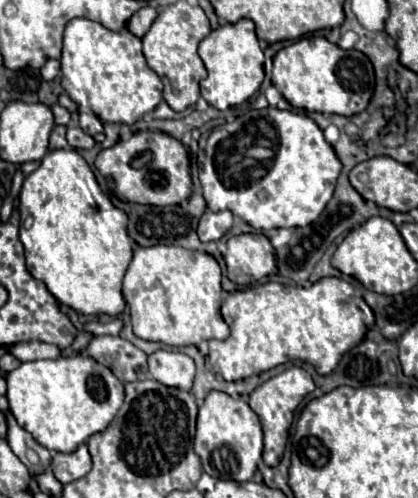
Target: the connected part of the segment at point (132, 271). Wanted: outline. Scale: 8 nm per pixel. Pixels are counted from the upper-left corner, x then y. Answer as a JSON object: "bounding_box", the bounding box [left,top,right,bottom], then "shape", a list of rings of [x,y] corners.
{"bounding_box":[122,246,230,346],"shape":[[[182,246],[136,248],[122,282],[122,294],[130,308],[134,334],[170,346],[188,346],[202,340],[224,340],[230,334],[220,314],[220,266],[214,256]]]}

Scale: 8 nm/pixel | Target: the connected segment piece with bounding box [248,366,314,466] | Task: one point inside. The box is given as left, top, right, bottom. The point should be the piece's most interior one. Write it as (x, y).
(274, 401)

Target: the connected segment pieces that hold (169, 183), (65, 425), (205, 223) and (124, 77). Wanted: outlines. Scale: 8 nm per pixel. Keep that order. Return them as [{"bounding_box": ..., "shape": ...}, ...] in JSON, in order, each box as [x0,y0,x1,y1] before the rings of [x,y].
[{"bounding_box":[94,132,192,206],"shape":[[[136,132],[130,140],[120,140],[112,148],[100,150],[94,164],[104,178],[112,180],[116,196],[128,202],[170,206],[186,200],[192,190],[188,152],[180,140],[164,132]]]},{"bounding_box":[6,356,124,452],"shape":[[[58,356],[54,360],[34,360],[24,362],[16,370],[6,376],[8,392],[6,398],[10,402],[10,412],[16,422],[28,430],[36,442],[40,442],[48,450],[56,452],[72,452],[76,446],[84,444],[94,432],[100,432],[112,422],[116,410],[122,406],[124,400],[124,384],[102,364],[88,356]]]},{"bounding_box":[198,210,232,242],"shape":[[[206,210],[198,224],[198,236],[202,242],[212,242],[212,240],[220,240],[230,228],[232,228],[230,210],[220,210],[220,212]]]},{"bounding_box":[62,18,162,124],"shape":[[[74,18],[64,32],[62,88],[80,108],[90,108],[102,122],[134,124],[162,102],[162,78],[148,68],[142,42],[130,30],[108,30],[96,20]]]}]

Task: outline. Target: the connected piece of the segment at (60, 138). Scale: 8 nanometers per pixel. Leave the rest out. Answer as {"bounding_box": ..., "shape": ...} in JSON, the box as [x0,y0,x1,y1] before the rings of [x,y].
{"bounding_box":[50,126,68,150],"shape":[[[54,126],[52,136],[50,136],[50,150],[60,150],[60,148],[68,148],[66,126]]]}

